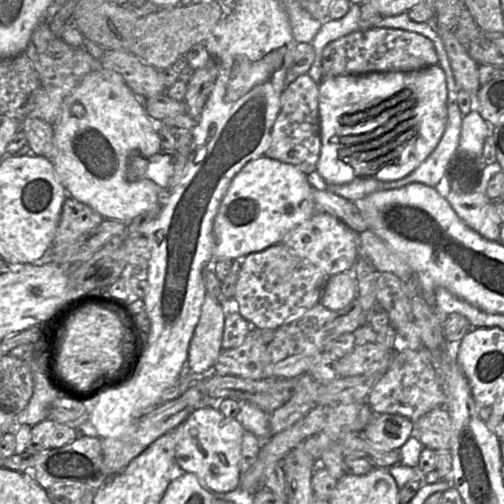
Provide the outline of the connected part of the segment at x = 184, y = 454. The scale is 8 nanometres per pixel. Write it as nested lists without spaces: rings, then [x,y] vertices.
[[[207,406],[190,414],[175,432],[176,462],[185,472],[196,475],[213,493],[228,493],[239,487],[239,464],[245,430],[236,418],[226,417],[218,408]]]

